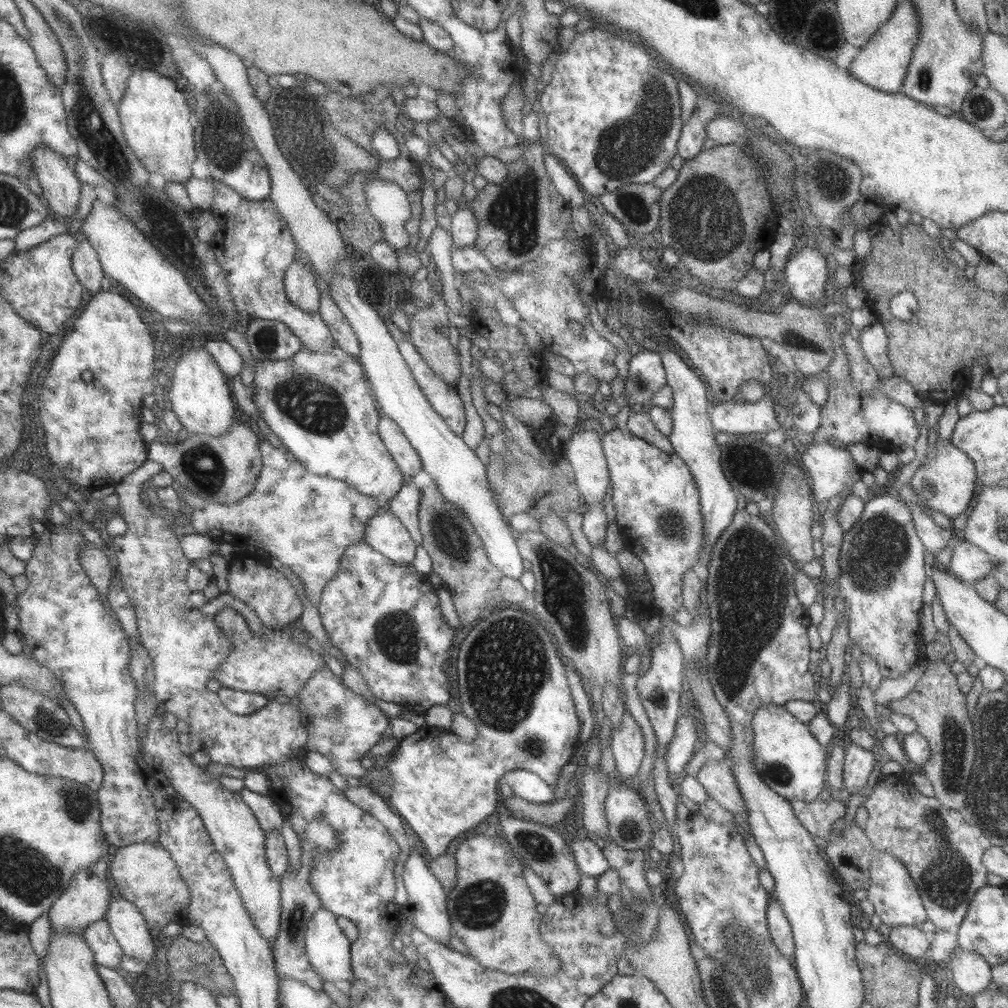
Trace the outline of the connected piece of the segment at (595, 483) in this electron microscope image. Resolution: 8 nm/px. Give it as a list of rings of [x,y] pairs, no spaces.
[[[584,426],[572,435],[566,447],[566,457],[573,467],[584,508],[596,505],[605,496],[610,476],[599,436],[589,426]]]

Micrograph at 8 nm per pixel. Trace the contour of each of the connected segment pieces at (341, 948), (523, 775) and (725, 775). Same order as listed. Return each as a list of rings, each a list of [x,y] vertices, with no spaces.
[[[325,907],[313,914],[306,934],[305,951],[309,954],[311,964],[325,980],[331,983],[346,980],[352,984],[355,982],[352,961],[352,944],[354,942],[349,939],[344,929],[341,928],[338,917]]]
[[[515,770],[504,777],[516,796],[539,804],[556,801],[555,789],[535,772]]]
[[[723,760],[705,762],[695,778],[706,791],[708,799],[714,800],[732,815],[748,814],[732,770]]]

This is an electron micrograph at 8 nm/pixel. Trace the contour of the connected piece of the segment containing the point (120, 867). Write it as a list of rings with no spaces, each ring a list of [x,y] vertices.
[[[137,843],[115,849],[108,861],[111,879],[119,895],[133,901],[154,931],[171,922],[186,921],[192,904],[192,890],[180,873],[177,861],[161,843]]]

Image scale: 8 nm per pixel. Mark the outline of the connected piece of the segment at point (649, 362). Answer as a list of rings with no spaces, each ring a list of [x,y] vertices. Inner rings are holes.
[[[642,349],[631,356],[624,379],[624,393],[618,398],[620,408],[625,403],[643,404],[651,402],[651,395],[666,384],[666,374],[657,353]]]

